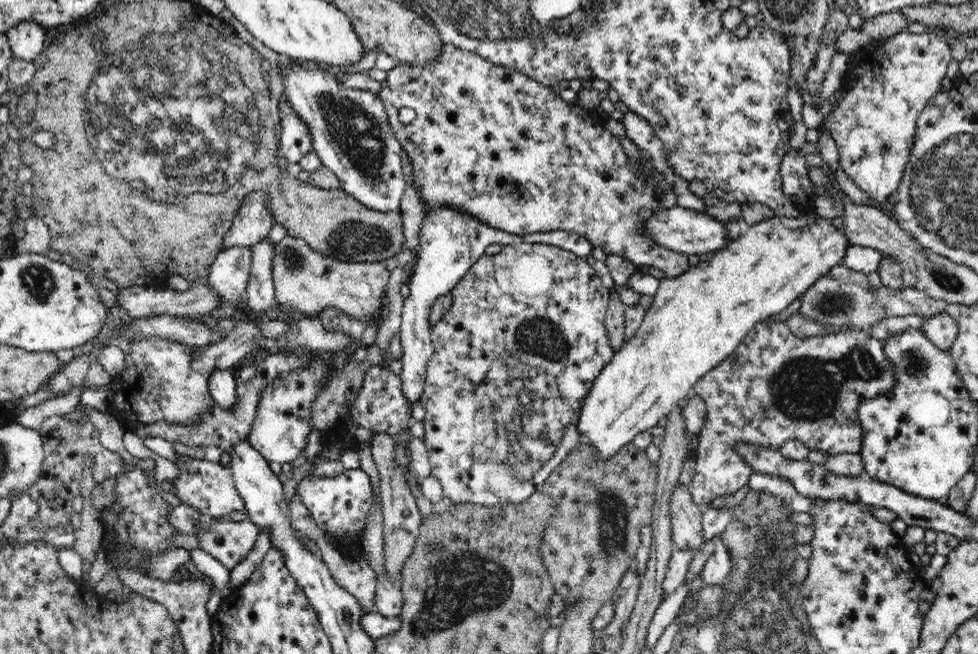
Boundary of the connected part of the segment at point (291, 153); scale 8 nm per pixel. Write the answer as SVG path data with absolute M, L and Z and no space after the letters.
M285 95L280 96L276 120L279 120L282 130L279 130L279 155L289 164L299 164L300 160L312 151L309 130L304 123L290 111Z

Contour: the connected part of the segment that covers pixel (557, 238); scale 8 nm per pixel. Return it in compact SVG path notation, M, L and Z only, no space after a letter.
M564 230L528 234L520 240L528 244L542 243L557 246L584 258L591 254L591 250L593 249L593 246L584 236L580 236L576 232L567 232Z

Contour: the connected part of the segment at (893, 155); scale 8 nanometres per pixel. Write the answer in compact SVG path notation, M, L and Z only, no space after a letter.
M939 27L929 28L921 34L900 31L885 39L880 52L873 58L860 62L856 71L845 73L842 100L828 114L825 127L836 143L844 173L858 188L867 192L876 208L887 208L887 198L900 186L911 156L919 114L934 95L941 92L942 80L946 78L946 68L952 58L952 42L956 42L956 39L946 35L946 31Z

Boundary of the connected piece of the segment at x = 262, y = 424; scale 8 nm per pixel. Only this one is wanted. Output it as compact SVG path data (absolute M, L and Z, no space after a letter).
M312 360L308 368L294 368L288 374L282 374L265 384L257 398L256 418L248 435L251 445L267 458L269 463L291 463L302 454L308 434L312 431L309 408L312 401L316 400L318 386L324 386L326 378L326 362Z

